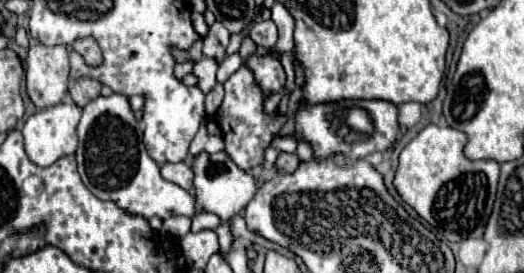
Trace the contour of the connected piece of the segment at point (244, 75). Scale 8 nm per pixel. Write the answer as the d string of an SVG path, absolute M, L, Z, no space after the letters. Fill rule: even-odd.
M242 63L242 67L224 83L224 89L226 89L226 95L224 95L224 103L220 105L216 113L216 121L218 121L218 127L222 129L226 153L232 157L232 161L240 169L250 171L252 167L264 161L264 149L272 145L274 139L282 137L280 129L288 121L288 115L280 115L278 111L272 111L272 113L264 111L266 95L258 87L258 81L254 79L254 73L250 71L250 67L246 67L246 63Z

